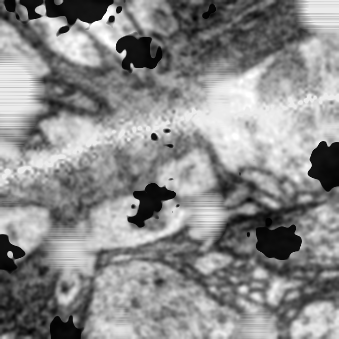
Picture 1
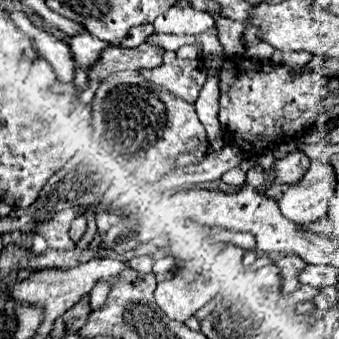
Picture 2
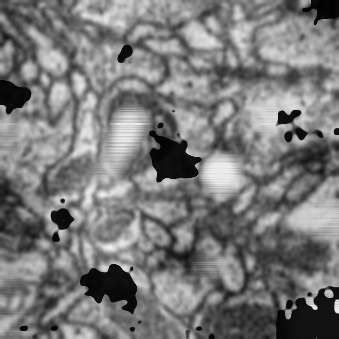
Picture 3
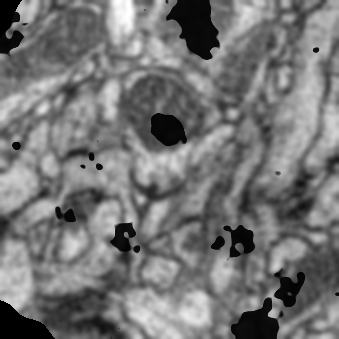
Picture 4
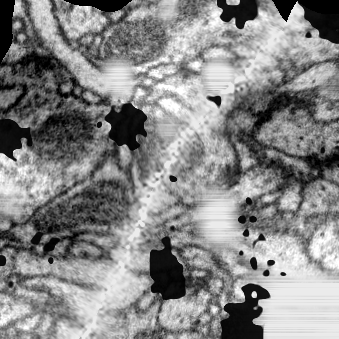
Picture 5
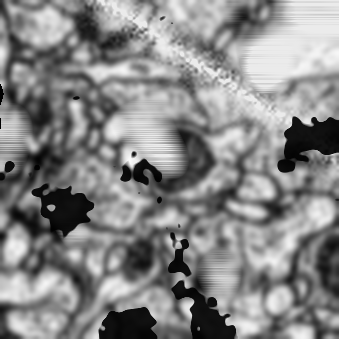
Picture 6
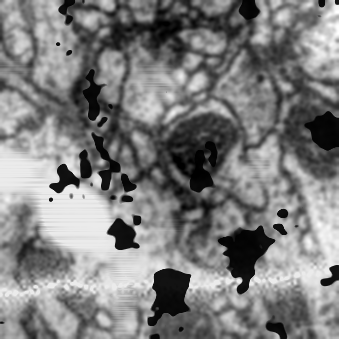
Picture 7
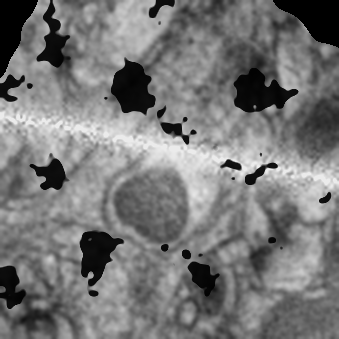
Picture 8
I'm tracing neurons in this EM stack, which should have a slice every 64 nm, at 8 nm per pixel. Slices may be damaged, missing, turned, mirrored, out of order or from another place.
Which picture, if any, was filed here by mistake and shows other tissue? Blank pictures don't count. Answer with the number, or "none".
1

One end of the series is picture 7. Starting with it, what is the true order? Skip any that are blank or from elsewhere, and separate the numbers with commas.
7, 6, 8, 3, 2, 5, 4

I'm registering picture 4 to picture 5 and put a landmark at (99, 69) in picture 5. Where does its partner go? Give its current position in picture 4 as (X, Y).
(112, 15)

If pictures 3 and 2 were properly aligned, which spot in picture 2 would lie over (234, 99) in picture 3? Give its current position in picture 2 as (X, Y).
(217, 86)

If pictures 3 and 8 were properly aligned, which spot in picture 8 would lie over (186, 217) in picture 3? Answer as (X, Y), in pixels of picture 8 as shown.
(246, 207)

